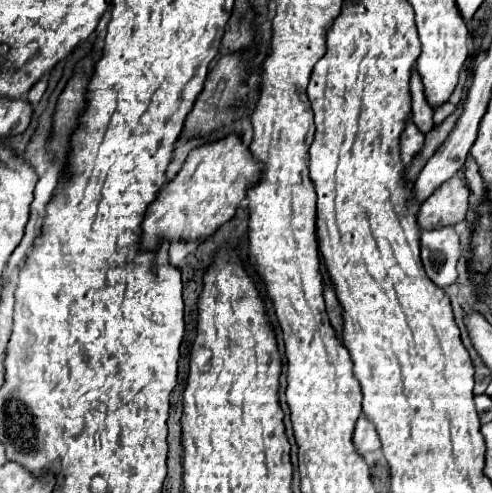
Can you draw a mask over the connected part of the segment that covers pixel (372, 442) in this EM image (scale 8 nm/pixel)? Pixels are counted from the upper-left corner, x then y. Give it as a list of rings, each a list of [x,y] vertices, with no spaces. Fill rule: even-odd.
[[[360,416],[356,422],[356,430],[354,430],[354,448],[358,454],[366,454],[366,452],[376,452],[380,450],[380,438],[376,434],[376,428],[364,418]]]

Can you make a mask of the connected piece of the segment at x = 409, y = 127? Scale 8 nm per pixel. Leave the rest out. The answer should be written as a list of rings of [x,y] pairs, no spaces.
[[[408,116],[406,128],[400,136],[400,156],[402,156],[404,166],[410,164],[410,158],[414,156],[414,152],[418,152],[418,146],[422,146],[422,138],[424,138],[424,134],[418,130],[418,126]]]

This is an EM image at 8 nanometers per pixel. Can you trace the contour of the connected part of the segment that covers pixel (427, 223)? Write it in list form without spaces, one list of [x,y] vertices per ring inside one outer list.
[[[460,178],[444,182],[418,210],[418,226],[422,230],[454,226],[462,222],[470,208],[470,188]]]

